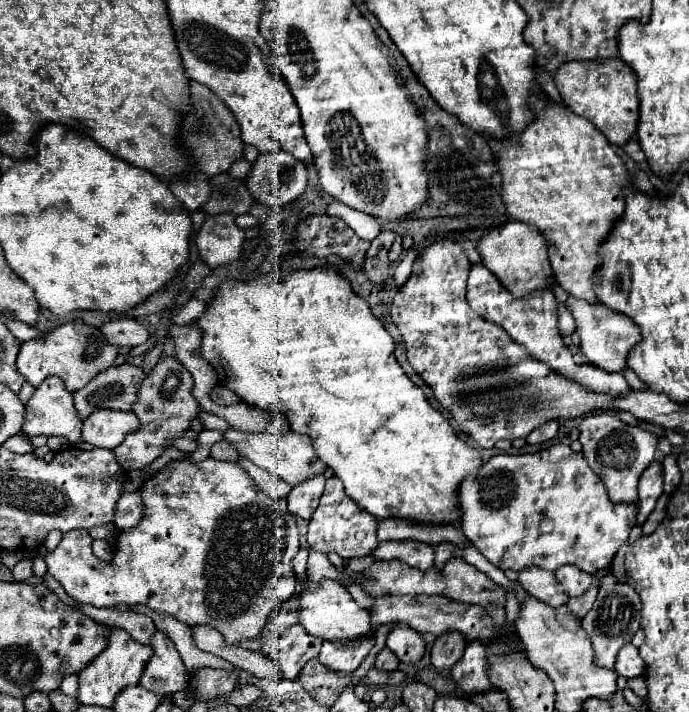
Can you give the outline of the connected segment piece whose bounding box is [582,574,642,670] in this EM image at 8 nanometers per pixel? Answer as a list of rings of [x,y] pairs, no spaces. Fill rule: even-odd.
[[[606,574],[600,578],[600,592],[594,602],[594,608],[582,618],[582,626],[586,634],[590,634],[590,640],[594,646],[596,666],[614,670],[618,650],[630,640],[630,634],[634,636],[636,630],[640,628],[640,614],[642,614],[642,602],[636,590],[632,590],[632,586],[618,582],[616,578],[612,578],[612,574]]]

